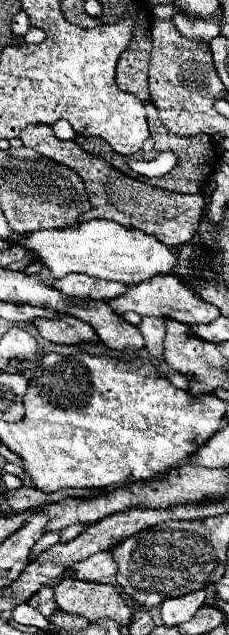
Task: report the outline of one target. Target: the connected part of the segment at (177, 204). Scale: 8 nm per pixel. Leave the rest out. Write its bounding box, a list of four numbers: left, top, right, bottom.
[19,125,205,247]

